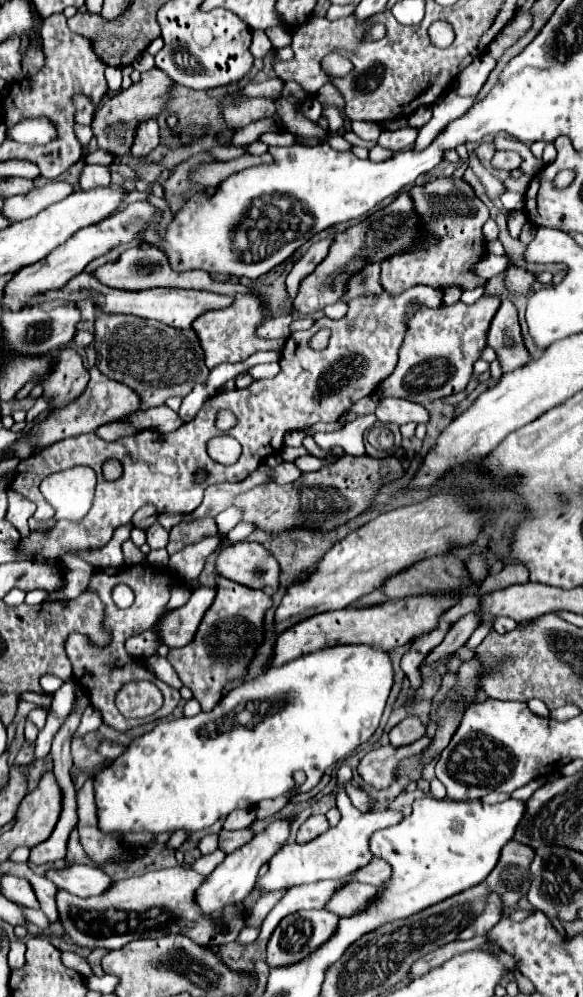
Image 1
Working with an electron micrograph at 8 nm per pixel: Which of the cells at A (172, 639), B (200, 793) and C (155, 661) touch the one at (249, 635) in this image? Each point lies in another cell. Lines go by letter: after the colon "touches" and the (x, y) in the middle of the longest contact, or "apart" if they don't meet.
A: touches (200, 623)
B: touches (213, 707)
C: touches (174, 671)

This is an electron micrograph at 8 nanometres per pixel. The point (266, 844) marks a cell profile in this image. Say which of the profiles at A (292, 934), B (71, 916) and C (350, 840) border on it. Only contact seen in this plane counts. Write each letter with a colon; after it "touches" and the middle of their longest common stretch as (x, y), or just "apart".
A: apart
B: touches (214, 910)
C: touches (276, 852)

